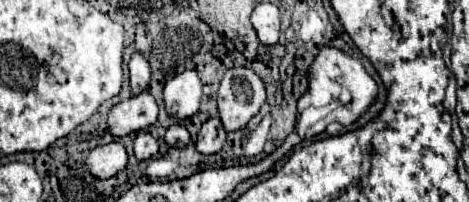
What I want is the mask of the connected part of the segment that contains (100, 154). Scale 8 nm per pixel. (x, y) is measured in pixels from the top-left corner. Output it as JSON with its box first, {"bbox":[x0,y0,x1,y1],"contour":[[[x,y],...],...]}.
{"bbox":[87,142,127,178],"contour":[[[111,142],[105,146],[97,146],[87,156],[87,168],[95,178],[111,178],[125,170],[127,152],[121,142]]]}

